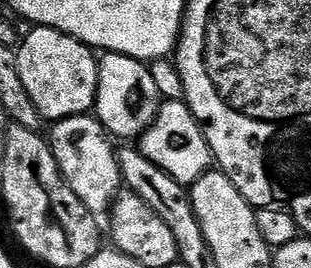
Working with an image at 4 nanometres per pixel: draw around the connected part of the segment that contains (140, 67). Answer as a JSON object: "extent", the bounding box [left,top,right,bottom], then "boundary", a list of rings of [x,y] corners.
{"extent":[94,53,162,139],"boundary":[[[101,53],[98,58],[98,92],[94,117],[103,124],[113,139],[139,139],[160,111],[162,97],[154,76],[145,63],[125,54]]]}

